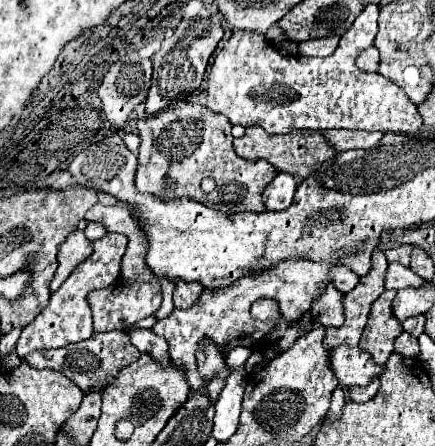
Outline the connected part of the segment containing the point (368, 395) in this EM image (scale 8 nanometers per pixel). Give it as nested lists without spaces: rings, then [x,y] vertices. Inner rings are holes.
[[[372,381],[368,387],[350,387],[348,389],[348,399],[356,401],[356,403],[364,403],[370,401],[380,389],[380,381]]]

